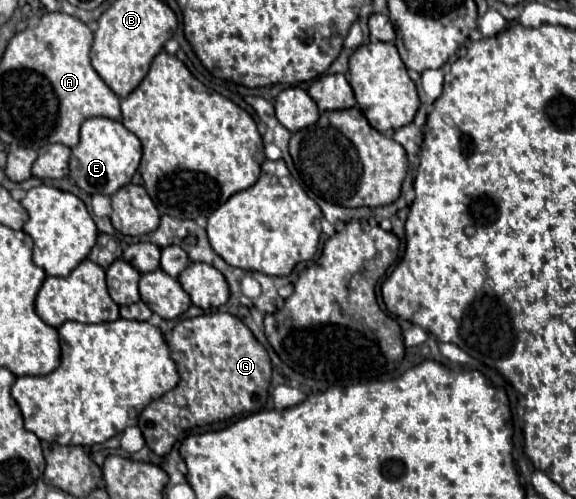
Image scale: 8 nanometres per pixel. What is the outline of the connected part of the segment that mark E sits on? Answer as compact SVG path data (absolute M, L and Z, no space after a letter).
M88 118L80 130L80 142L72 148L70 178L86 194L112 196L116 190L126 186L140 166L142 146L138 136L124 128L122 122L112 118Z

